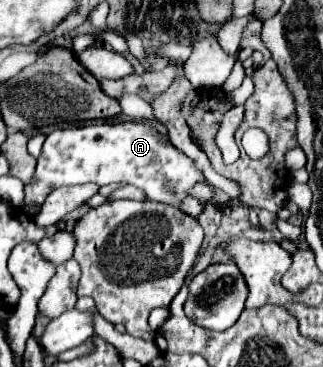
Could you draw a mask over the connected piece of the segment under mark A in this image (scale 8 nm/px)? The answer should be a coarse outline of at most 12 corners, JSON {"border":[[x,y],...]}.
{"border":[[145,122],[57,128],[25,206],[113,182],[179,208],[205,176]]}

